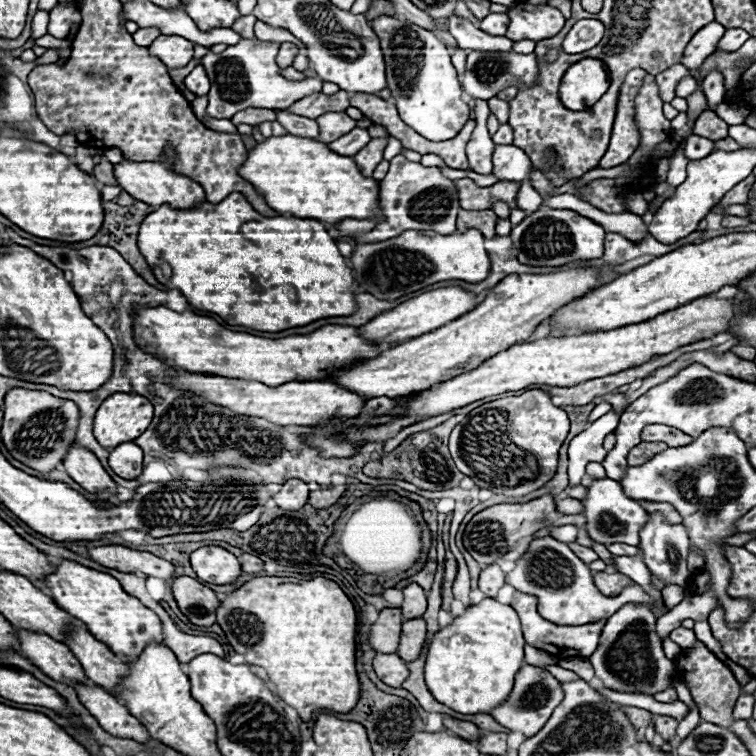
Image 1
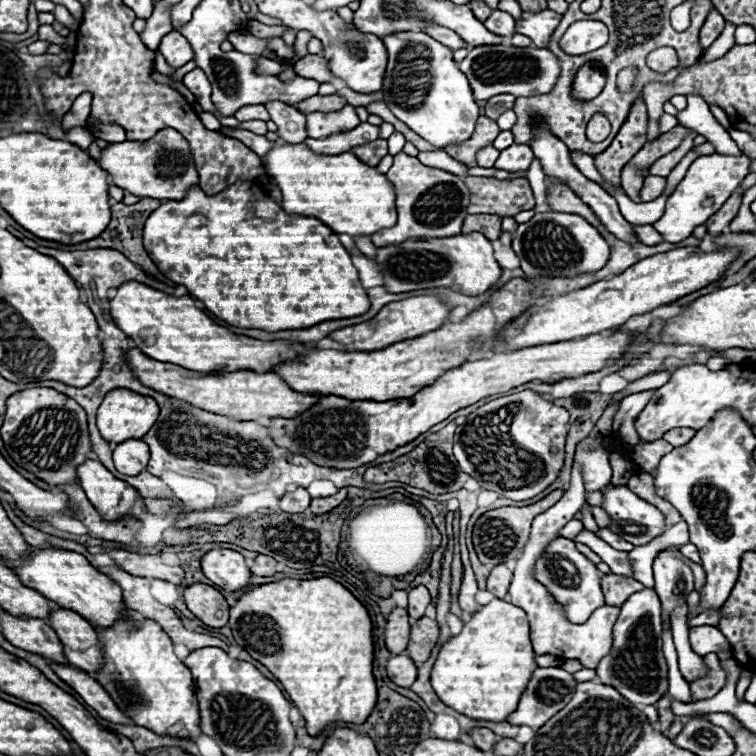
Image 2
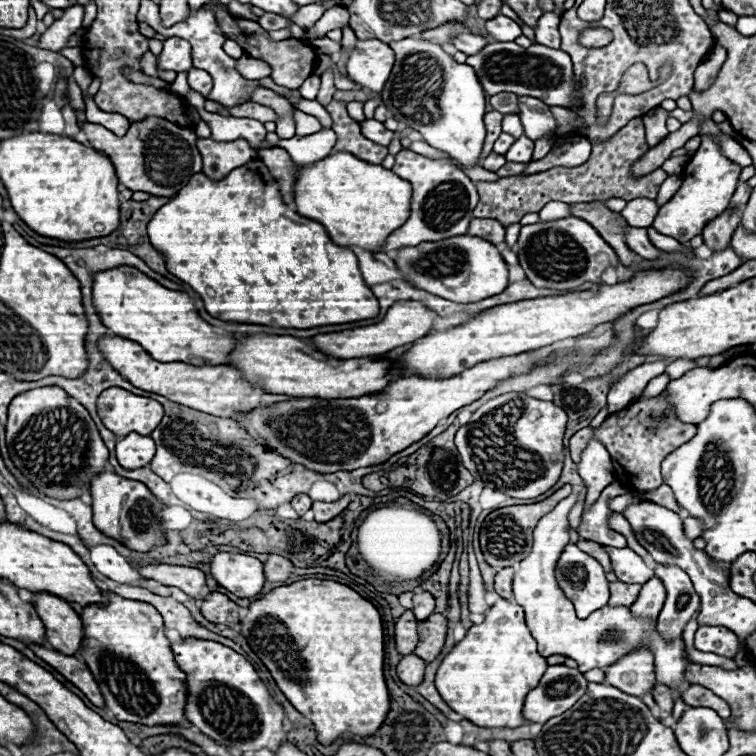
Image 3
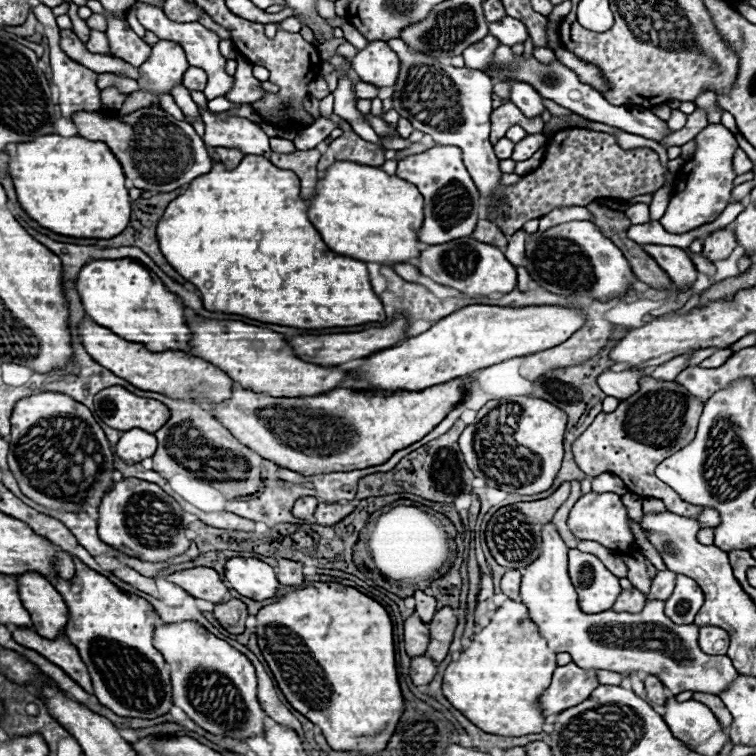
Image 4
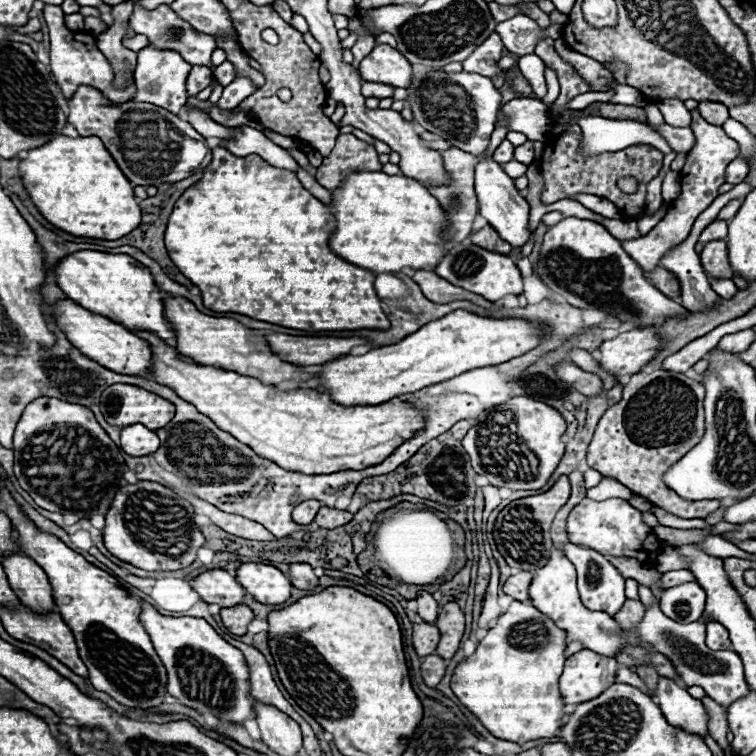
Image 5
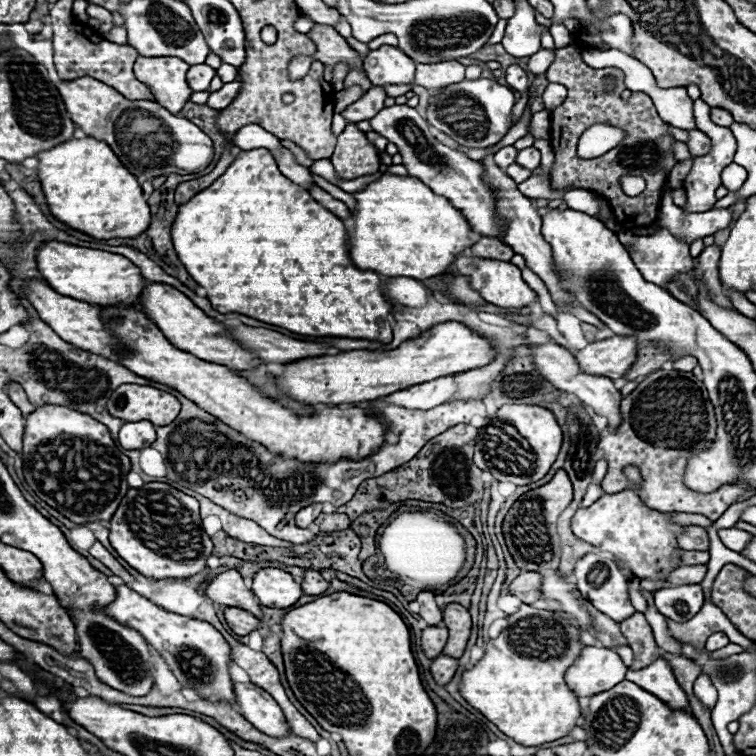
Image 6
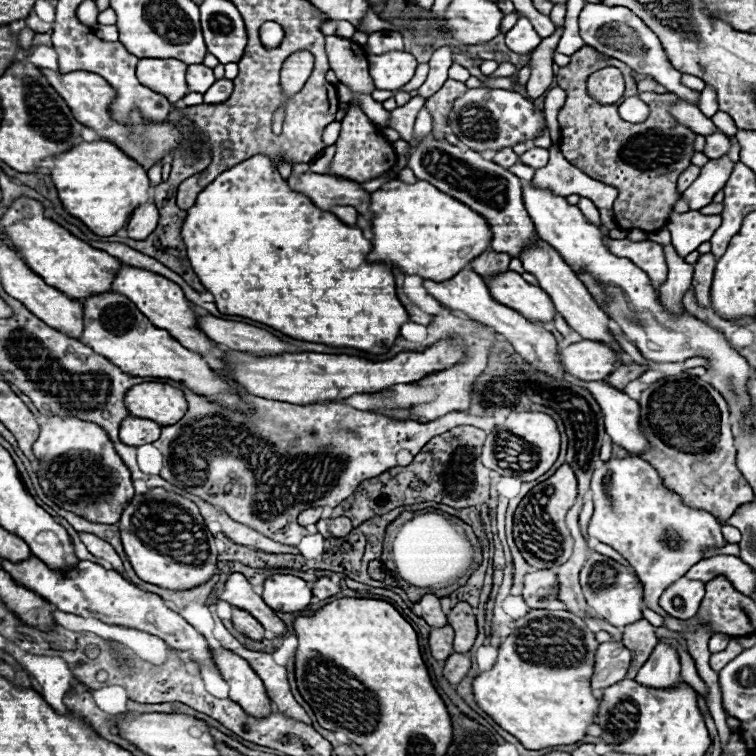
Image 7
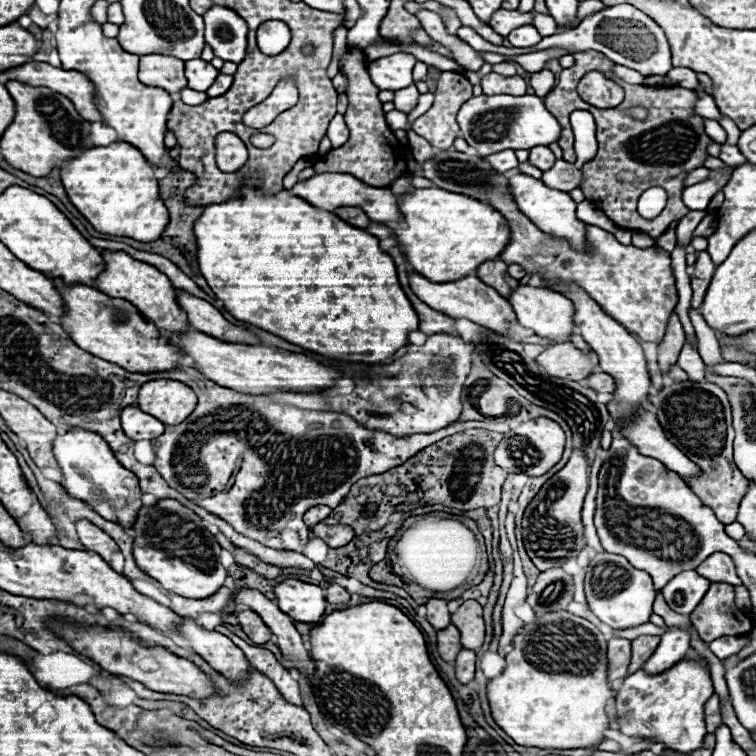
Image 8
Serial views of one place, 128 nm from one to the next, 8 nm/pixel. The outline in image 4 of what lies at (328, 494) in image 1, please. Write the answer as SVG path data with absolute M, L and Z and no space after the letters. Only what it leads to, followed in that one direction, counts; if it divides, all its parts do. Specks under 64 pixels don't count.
M322 502L322 504L318 504L314 518L322 526L332 526L332 524L340 522L344 516L348 516L352 510L354 510L352 504L326 504L326 502Z

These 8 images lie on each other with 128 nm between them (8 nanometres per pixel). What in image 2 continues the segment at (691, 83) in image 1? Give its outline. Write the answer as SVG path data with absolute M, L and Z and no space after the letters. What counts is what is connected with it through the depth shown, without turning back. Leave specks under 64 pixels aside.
M690 94L688 98L688 106L686 110L678 112L678 122L686 128L696 130L700 136L704 136L708 142L712 142L716 146L718 154L730 154L730 156L738 156L742 154L738 150L738 146L734 144L734 140L728 136L728 130L722 128L722 124L718 124L718 120L712 116L712 112L708 110L708 104L702 100L702 96L698 94Z

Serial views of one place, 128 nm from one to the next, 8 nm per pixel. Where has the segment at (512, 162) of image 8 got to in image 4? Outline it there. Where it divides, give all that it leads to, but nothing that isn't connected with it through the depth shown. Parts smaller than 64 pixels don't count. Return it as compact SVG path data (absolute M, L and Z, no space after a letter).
M502 138L502 140L494 146L494 152L496 152L496 156L498 156L500 160L510 158L510 156L512 156L512 150L514 150L514 142L508 140L508 138Z

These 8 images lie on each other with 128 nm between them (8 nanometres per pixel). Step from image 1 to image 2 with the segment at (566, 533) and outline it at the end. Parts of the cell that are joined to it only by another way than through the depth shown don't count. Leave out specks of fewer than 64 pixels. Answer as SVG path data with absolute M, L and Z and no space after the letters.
M580 530L574 538L574 542L582 542L586 546L590 546L600 558L602 562L606 562L610 566L610 570L614 574L620 574L620 576L632 576L632 568L628 564L628 552L620 552L620 550L614 550L612 546L608 546L604 540L600 540L598 536L594 536L592 532L588 530Z

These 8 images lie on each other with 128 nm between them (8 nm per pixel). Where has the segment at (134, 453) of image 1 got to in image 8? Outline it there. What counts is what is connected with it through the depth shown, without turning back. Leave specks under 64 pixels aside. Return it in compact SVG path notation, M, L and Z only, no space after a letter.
M136 404L122 410L122 428L132 440L154 440L154 436L164 432L164 424L142 412Z

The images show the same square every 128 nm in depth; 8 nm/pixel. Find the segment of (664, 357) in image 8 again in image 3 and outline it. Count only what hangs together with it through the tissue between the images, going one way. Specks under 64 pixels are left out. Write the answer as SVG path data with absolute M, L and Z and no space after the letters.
M702 136L700 148L696 150L696 154L690 158L690 162L684 168L684 180L680 190L670 198L670 202L666 202L660 208L652 226L658 232L676 238L680 244L686 244L690 238L702 232L706 222L714 220L728 208L730 198L738 184L740 170L742 166L738 166L736 162L730 162L718 152L718 144L712 138Z

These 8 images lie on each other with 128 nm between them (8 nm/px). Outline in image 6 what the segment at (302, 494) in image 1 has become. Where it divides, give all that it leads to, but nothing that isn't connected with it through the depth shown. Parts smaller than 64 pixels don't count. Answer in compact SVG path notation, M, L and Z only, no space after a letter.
M310 504L310 506L302 508L302 510L296 514L296 526L300 526L300 528L310 526L310 524L318 518L320 512L322 512L322 504Z

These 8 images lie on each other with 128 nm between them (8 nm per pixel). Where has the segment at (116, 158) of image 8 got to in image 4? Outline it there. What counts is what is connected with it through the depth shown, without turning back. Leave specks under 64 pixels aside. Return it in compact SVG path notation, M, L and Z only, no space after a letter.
M40 136L30 144L16 144L16 152L10 154L8 174L12 176L16 196L24 212L36 220L42 228L48 228L62 236L72 238L110 238L118 236L130 222L130 196L124 186L124 172L104 142L92 142L80 136Z

